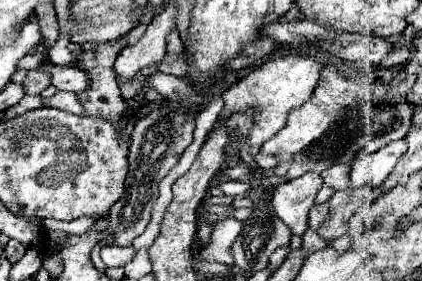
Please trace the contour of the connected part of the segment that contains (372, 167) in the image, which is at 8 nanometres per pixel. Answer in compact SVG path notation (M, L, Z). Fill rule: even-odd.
M390 142L382 150L372 154L358 154L350 168L350 186L380 186L394 170L398 158L406 152L406 142Z

